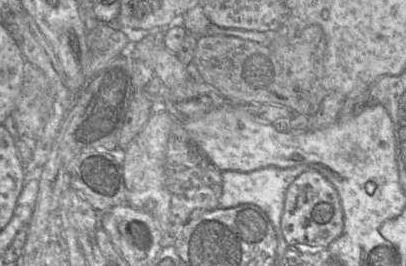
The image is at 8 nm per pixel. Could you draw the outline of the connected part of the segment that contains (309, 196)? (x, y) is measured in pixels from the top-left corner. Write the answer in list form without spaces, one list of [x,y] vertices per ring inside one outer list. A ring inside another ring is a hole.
[[[314,168],[302,172],[288,186],[281,216],[283,237],[290,247],[327,249],[343,231],[343,209],[337,190]]]

